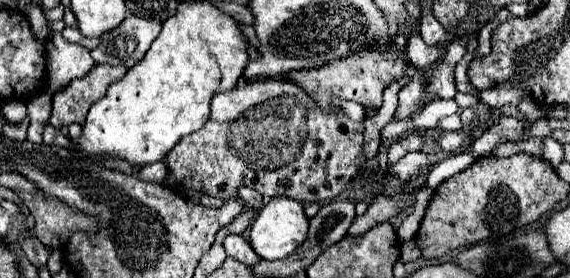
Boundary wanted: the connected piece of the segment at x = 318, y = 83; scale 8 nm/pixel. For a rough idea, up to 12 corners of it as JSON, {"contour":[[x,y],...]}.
{"contour":[[358,54],[288,78],[324,110],[332,96],[378,108],[406,54]]}

